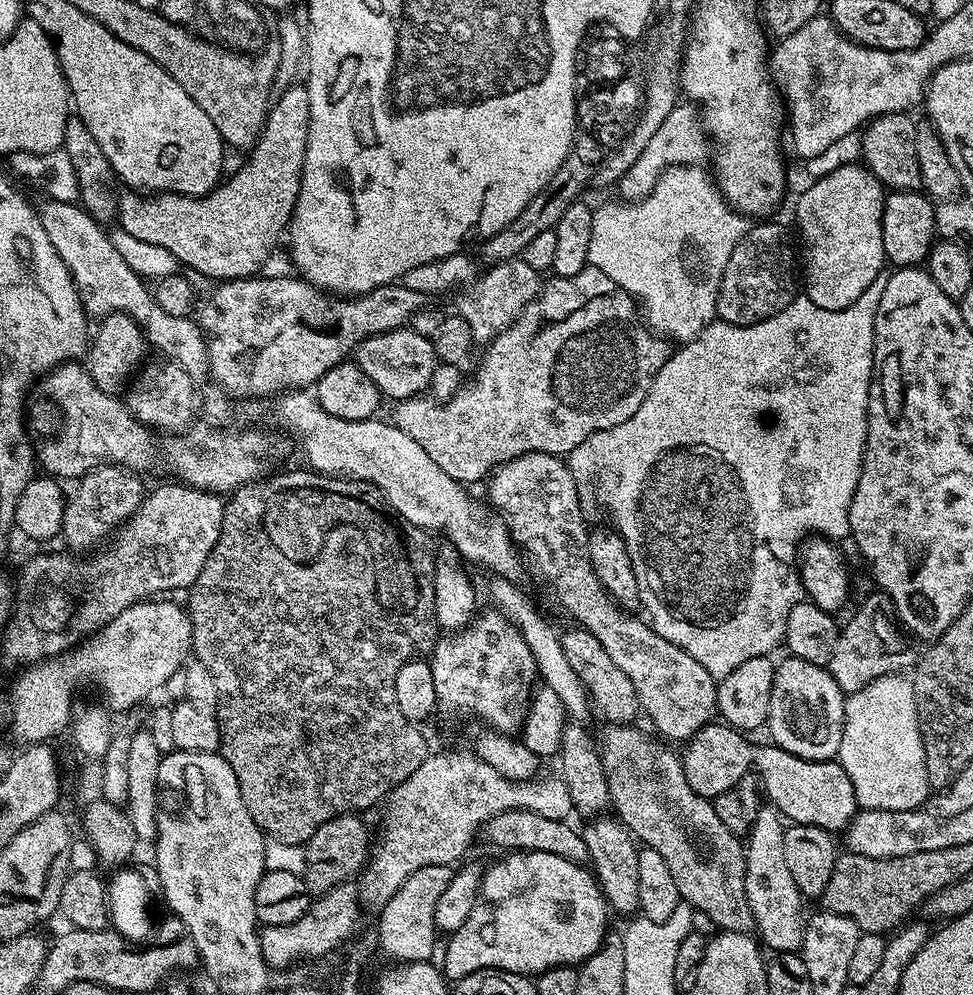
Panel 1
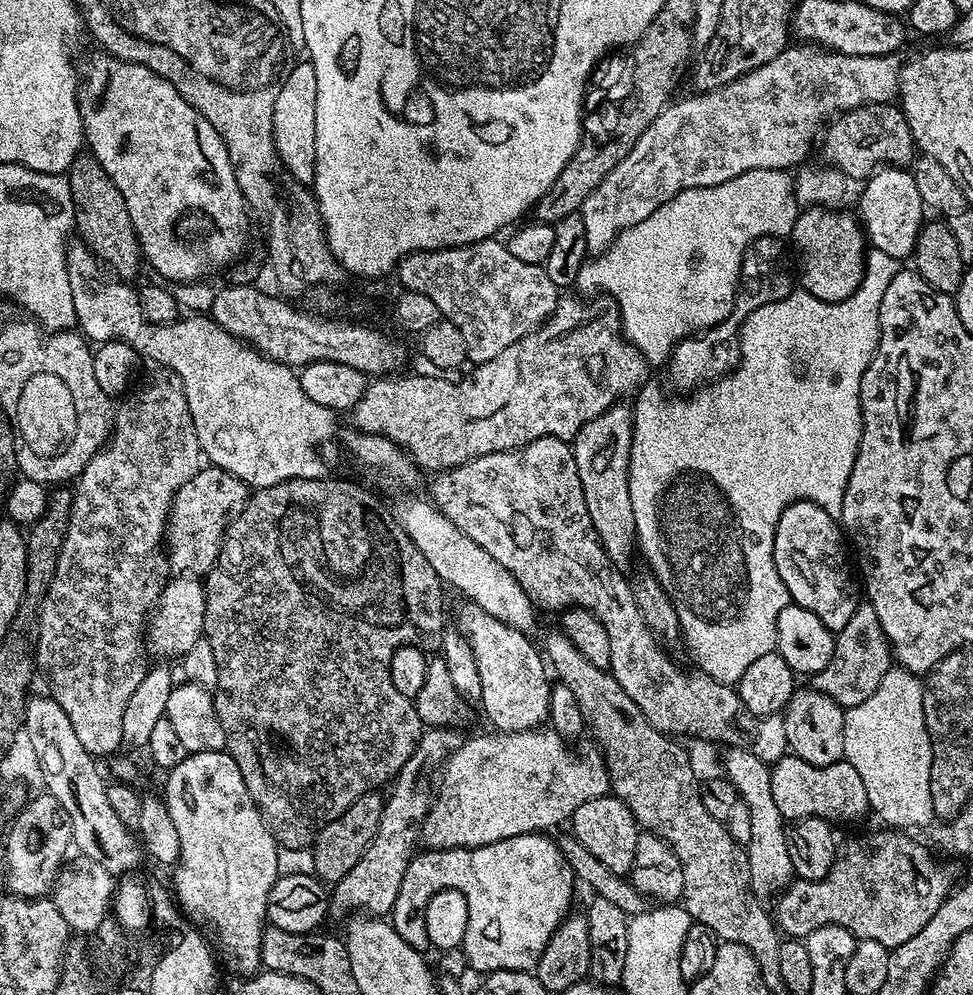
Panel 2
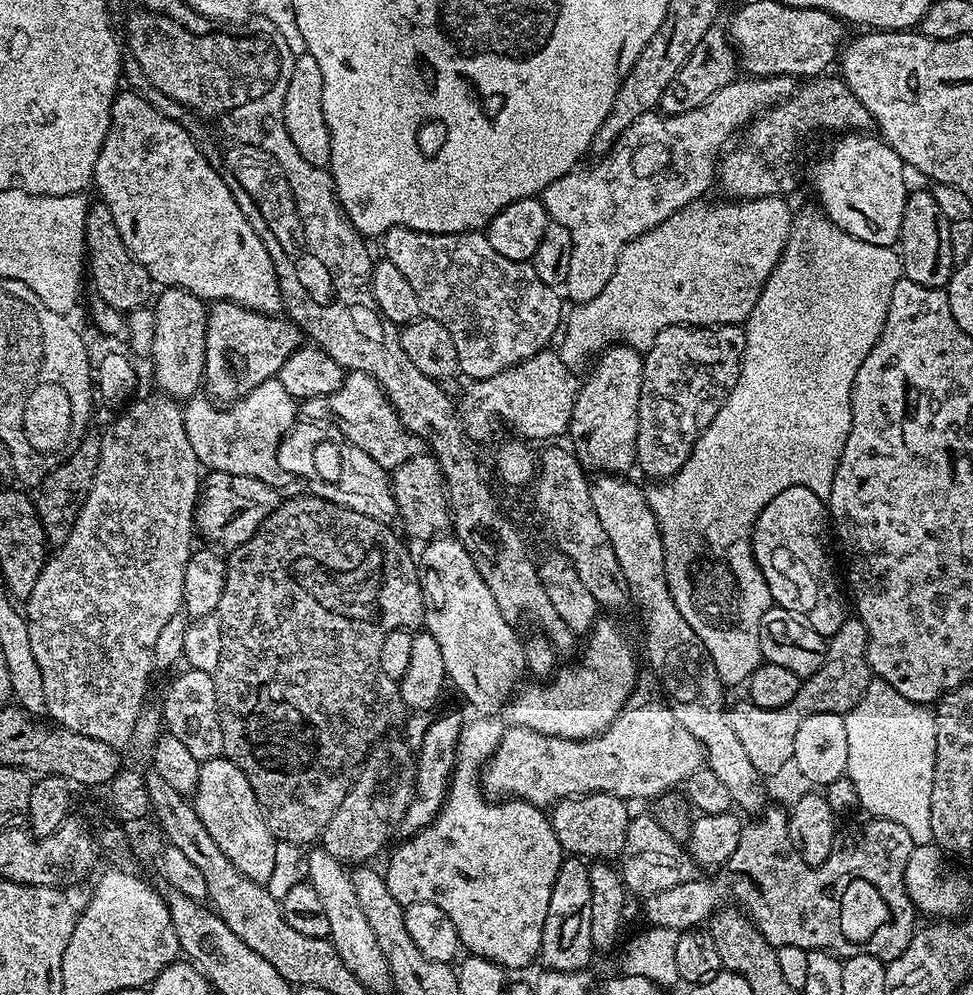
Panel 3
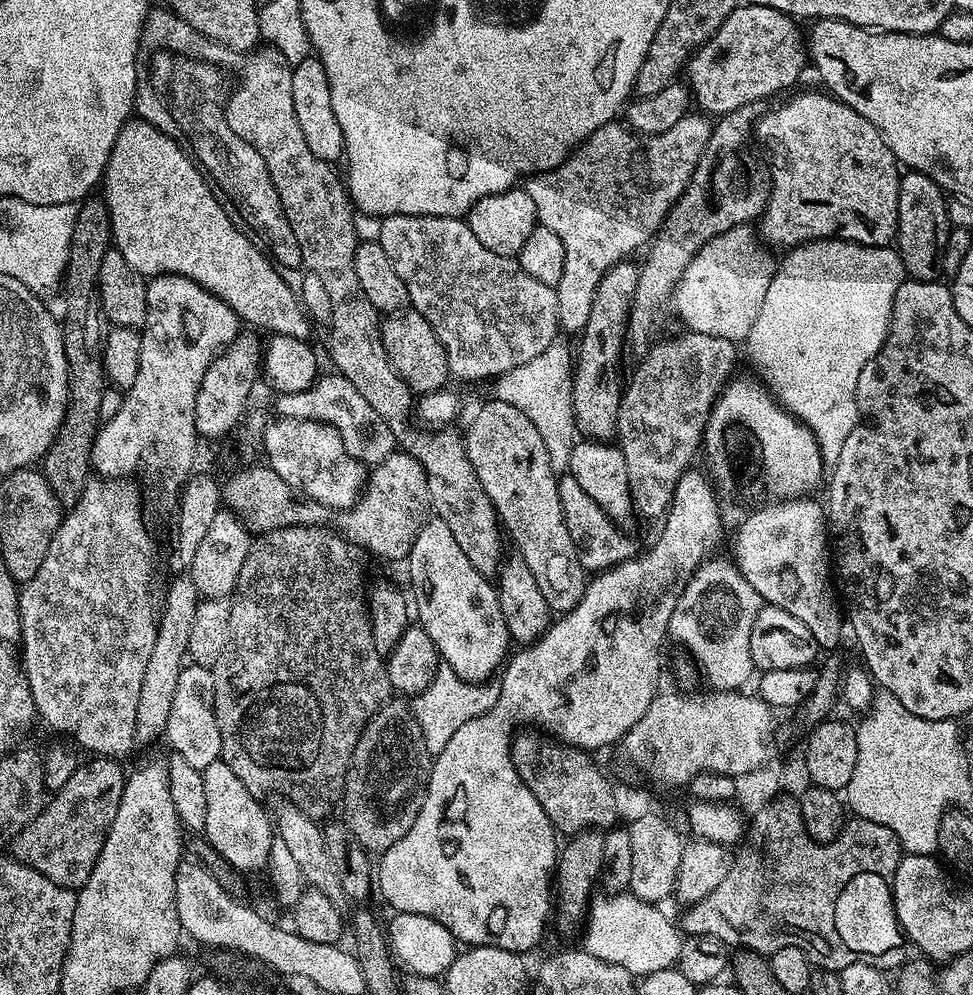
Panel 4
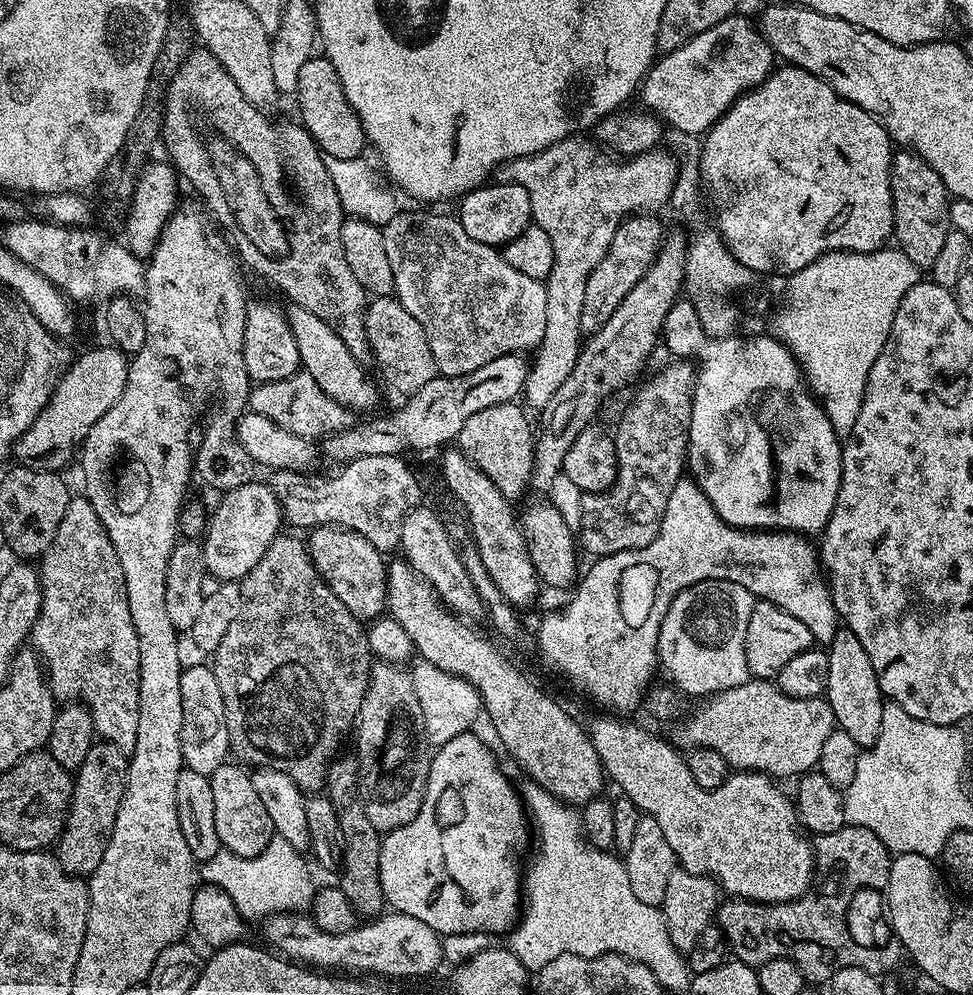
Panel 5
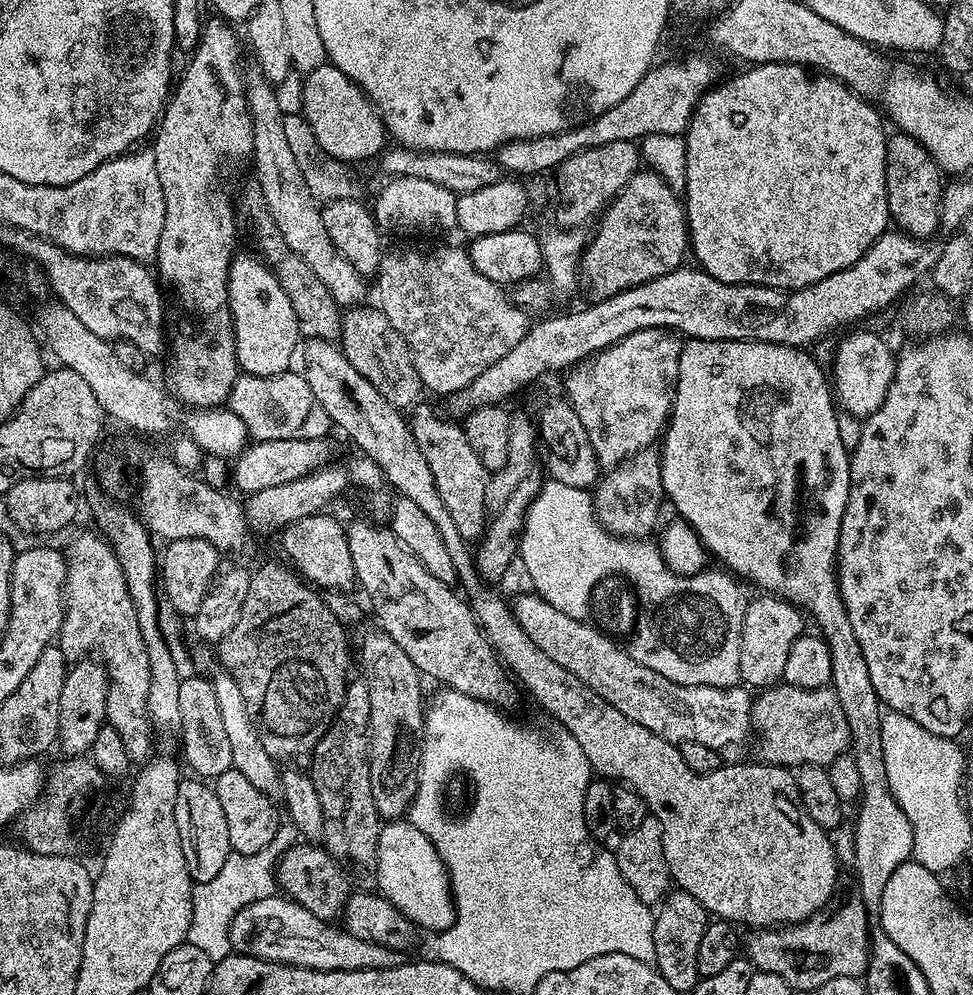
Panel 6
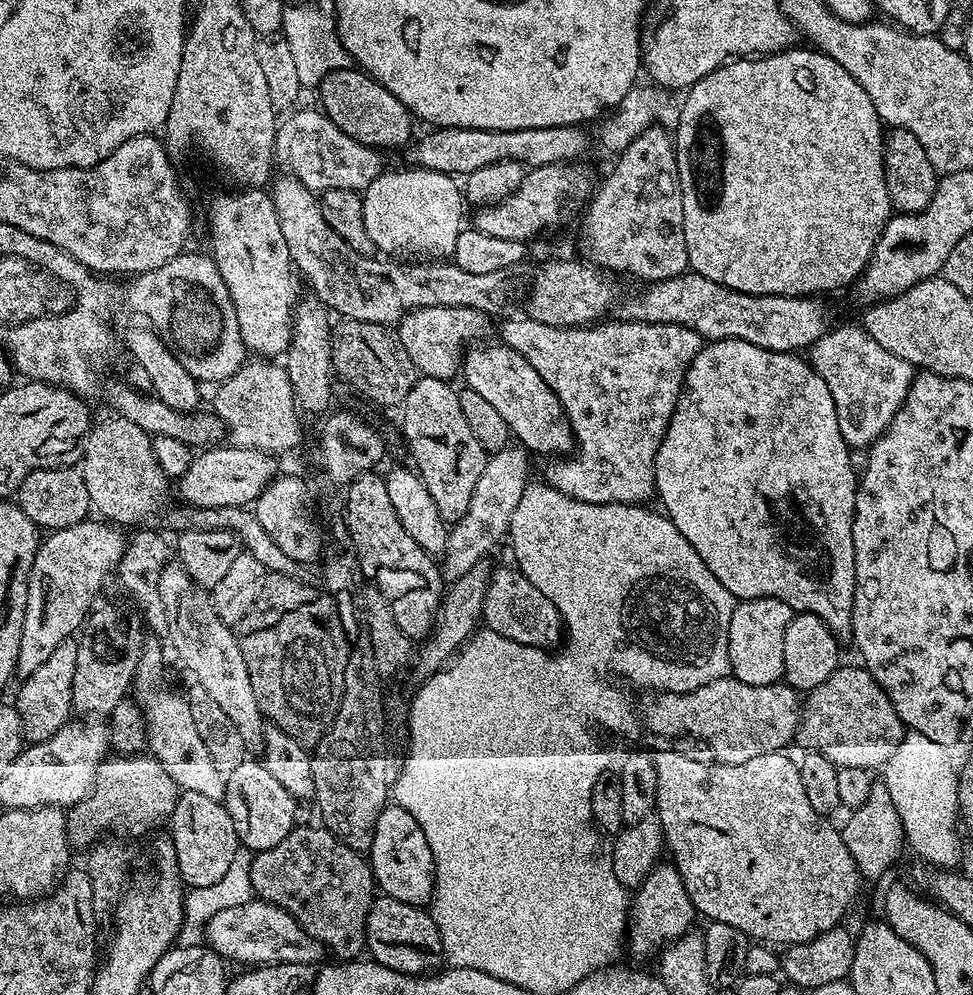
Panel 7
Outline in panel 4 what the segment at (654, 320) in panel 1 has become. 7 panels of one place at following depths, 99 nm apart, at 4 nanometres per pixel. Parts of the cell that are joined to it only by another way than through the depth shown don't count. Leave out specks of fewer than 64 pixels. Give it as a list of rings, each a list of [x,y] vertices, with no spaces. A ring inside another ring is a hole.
[[[741,226],[726,230],[726,234],[718,234],[718,238],[706,242],[690,266],[686,266],[678,286],[672,292],[670,304],[676,307],[687,331],[744,342],[750,330],[754,330],[758,310],[762,310],[762,302],[766,302],[766,290],[770,290],[778,260],[771,256],[773,253],[750,229]]]

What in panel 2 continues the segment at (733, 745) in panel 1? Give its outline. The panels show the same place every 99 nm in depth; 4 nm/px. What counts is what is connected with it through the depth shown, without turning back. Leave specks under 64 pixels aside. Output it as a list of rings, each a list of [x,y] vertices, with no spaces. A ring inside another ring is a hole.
[[[785,754],[771,767],[771,789],[779,813],[786,820],[795,822],[803,817],[820,817],[828,823],[848,822],[869,813],[866,786],[858,770],[845,760],[824,767],[814,766],[791,754]]]

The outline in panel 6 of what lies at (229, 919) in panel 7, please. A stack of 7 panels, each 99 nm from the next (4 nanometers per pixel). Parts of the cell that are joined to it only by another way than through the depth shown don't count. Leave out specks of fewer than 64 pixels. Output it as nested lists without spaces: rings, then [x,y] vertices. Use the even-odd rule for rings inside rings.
[[[283,894],[251,902],[237,912],[230,926],[229,936],[237,953],[259,960],[272,960],[275,964],[293,964],[299,968],[323,972],[393,968],[402,960],[397,949],[354,938],[354,934],[344,931],[343,927],[310,914],[310,910],[298,906]]]

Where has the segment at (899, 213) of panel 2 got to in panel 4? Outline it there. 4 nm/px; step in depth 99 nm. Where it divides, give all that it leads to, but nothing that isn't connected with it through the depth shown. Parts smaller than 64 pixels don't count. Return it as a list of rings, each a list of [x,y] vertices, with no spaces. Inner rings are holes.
[[[819,91],[800,92],[797,96],[789,95],[787,97],[789,100],[785,104],[780,104],[777,108],[769,107],[754,125],[755,143],[757,141],[760,144],[764,144],[764,152],[768,155],[768,168],[772,171],[772,189],[767,189],[766,192],[766,203],[762,219],[759,221],[759,224],[761,223],[759,231],[762,233],[762,236],[762,231],[764,231],[765,237],[763,236],[763,239],[773,249],[784,248],[783,250],[791,250],[801,242],[809,240],[836,240],[839,238],[849,240],[852,244],[866,244],[869,246],[891,245],[894,240],[894,229],[898,226],[898,186],[900,185],[902,175],[901,169],[898,167],[897,158],[886,146],[882,134],[873,124],[866,122],[866,118],[862,118],[862,114],[858,114],[853,108],[846,106],[827,91]]]

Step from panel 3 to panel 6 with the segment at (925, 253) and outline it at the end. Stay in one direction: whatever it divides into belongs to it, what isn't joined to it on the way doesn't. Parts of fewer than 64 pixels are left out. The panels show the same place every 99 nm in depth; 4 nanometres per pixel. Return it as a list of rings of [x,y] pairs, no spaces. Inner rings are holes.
[[[897,131],[896,136],[887,137],[886,146],[886,212],[899,231],[904,232],[918,240],[928,240],[935,232],[941,231],[940,227],[940,199],[944,196],[945,185],[940,184],[942,173],[940,167],[932,160],[932,155],[918,143],[913,136],[908,136],[902,131]]]

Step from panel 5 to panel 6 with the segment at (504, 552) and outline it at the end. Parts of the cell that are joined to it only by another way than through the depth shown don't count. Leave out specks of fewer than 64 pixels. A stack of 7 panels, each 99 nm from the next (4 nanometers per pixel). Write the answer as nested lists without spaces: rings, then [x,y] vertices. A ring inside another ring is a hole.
[[[419,408],[411,413],[410,427],[418,442],[418,450],[422,450],[422,458],[426,458],[430,466],[430,474],[434,474],[434,486],[438,486],[438,494],[442,494],[442,506],[446,506],[464,540],[479,541],[490,516],[486,498],[489,473],[474,446],[470,446],[470,438],[466,438],[463,427],[455,419],[439,416],[432,408]]]

